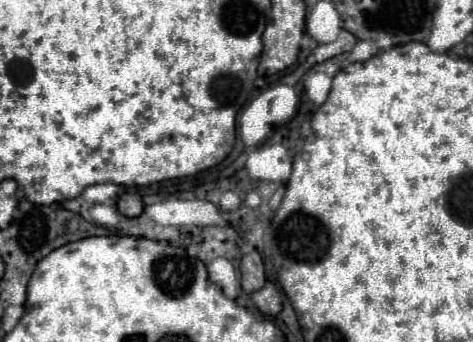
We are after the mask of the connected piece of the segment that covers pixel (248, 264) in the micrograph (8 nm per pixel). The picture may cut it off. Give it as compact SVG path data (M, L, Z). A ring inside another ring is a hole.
M256 250L242 256L240 272L242 272L242 290L246 294L252 294L252 292L260 290L266 284L264 264L262 264L262 258L260 258L260 254Z

